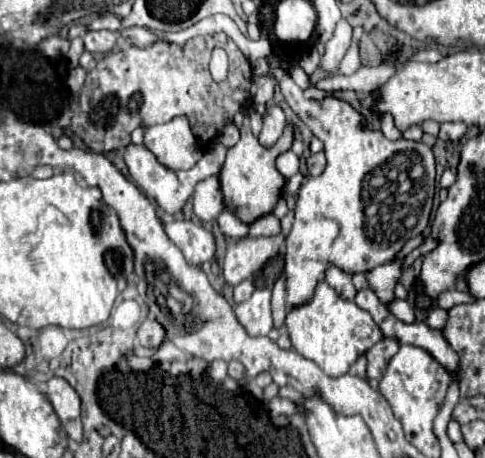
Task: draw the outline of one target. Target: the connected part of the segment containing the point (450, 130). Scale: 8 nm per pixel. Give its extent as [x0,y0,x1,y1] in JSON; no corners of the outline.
[438,123,466,141]

